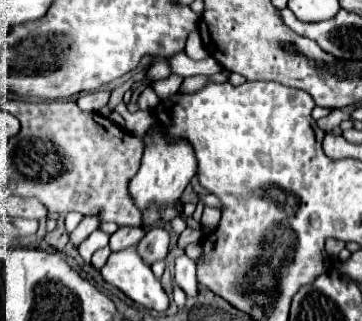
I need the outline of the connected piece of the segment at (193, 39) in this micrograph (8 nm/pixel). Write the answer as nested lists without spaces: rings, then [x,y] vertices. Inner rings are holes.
[[[192,31],[188,35],[188,41],[186,41],[186,53],[192,57],[192,59],[208,59],[208,53],[202,45],[202,39],[198,35],[198,31]]]

